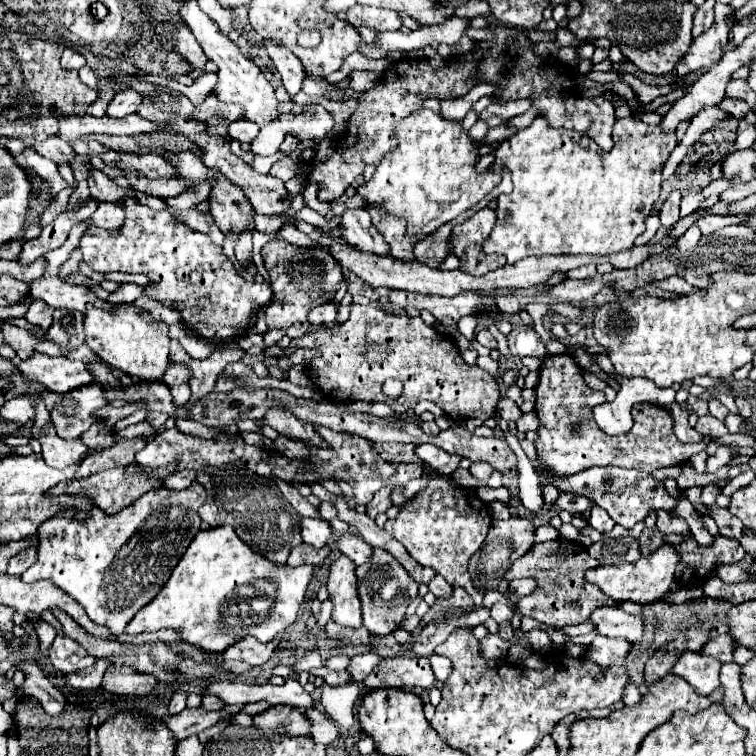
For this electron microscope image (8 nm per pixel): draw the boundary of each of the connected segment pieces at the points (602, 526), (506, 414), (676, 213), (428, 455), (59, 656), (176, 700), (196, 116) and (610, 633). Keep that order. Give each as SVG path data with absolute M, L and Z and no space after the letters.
M594 505L592 511L590 511L590 525L592 525L596 531L606 533L606 531L610 531L616 523L612 521L612 517L610 517L604 509L600 509L598 505Z
M500 397L498 399L498 415L502 415L504 417L504 421L516 421L518 417L522 417L522 411L520 411L520 407L514 403L514 401L510 401L508 397Z
M672 191L668 195L668 199L662 203L658 215L660 215L660 221L664 227L672 227L680 219L680 199L682 199L680 191Z
M422 443L422 445L416 445L414 453L424 461L428 463L430 467L438 469L440 473L446 473L446 475L452 475L460 463L460 457L456 455L450 455L446 453L444 449L436 447L436 445L430 445L430 443Z
M58 635L54 639L48 655L50 655L54 669L60 673L74 673L74 671L93 665L96 661L93 656L86 653L80 643L64 635Z
M176 691L170 699L170 713L178 715L180 711L186 709L186 693L184 691Z
M208 93L204 103L196 105L190 119L200 121L204 125L230 125L234 121L244 119L244 109L240 109L240 105L216 101L216 97L212 97L212 93Z
M602 607L592 613L590 621L596 625L598 633L606 637L624 637L628 641L640 641L644 635L642 615L628 615L622 609Z

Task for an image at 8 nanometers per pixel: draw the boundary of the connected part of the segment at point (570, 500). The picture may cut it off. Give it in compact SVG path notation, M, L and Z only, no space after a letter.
M562 491L556 499L556 509L566 509L572 515L586 511L588 505L590 505L590 501L586 497L580 497L576 493L566 493L566 491Z

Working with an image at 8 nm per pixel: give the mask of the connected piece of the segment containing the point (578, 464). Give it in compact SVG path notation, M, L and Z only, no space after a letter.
M570 353L548 355L540 367L536 393L536 415L540 419L538 439L534 443L538 459L550 467L552 475L574 475L594 465L626 467L638 471L656 471L660 467L684 465L692 455L706 449L704 443L682 443L674 435L672 415L654 403L638 403L632 409L634 427L624 435L606 435L594 421L592 409L606 401L602 391L590 389L584 381L582 367Z

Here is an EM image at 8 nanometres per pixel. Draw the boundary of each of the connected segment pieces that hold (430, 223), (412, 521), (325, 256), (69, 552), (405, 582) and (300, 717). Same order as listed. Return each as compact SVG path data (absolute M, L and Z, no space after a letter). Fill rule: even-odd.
M430 109L416 111L408 115L400 127L394 127L397 147L390 151L378 165L374 177L358 187L358 195L362 195L368 203L380 201L386 205L390 215L406 217L408 219L408 233L434 233L444 223L456 219L460 213L476 205L484 195L488 195L502 179L500 171L476 171L476 165L480 161L480 151L468 131L462 129L462 121L446 119L440 113L434 113Z
M430 479L428 487L408 503L394 521L388 521L384 527L400 541L414 561L422 567L430 567L440 573L450 585L460 585L472 593L476 605L482 603L484 589L476 587L470 573L468 561L482 547L488 529L490 529L490 511L488 507L470 491L452 487L452 479Z
M274 239L262 249L262 257L264 257L266 271L272 277L272 289L274 289L274 299L266 311L266 321L270 329L274 327L288 329L292 323L304 323L308 317L308 311L314 309L316 305L332 301L340 283L346 281L346 277L342 275L340 263L332 257L328 249L320 249L320 247L304 249L284 239ZM296 265L304 265L304 279L302 279L302 273L298 273Z
M192 481L192 485L184 491L172 491L166 487L152 489L114 515L106 515L96 507L92 511L60 511L56 517L40 525L38 561L20 577L26 583L50 579L68 595L72 595L80 605L86 605L88 617L94 623L108 627L112 635L120 635L130 619L160 593L172 575L172 569L178 565L194 535L200 531L202 519L198 515L198 507L202 499L206 499L206 491L200 489L198 481Z
M374 549L372 559L360 565L356 573L358 573L358 591L362 601L364 625L368 627L368 631L376 635L388 635L394 629L398 629L406 615L408 603L414 601L414 597L418 595L418 583L386 549Z
M274 705L264 713L254 715L254 725L262 729L278 729L284 727L284 733L288 737L306 735L310 731L310 721L300 709L288 707L288 705Z

